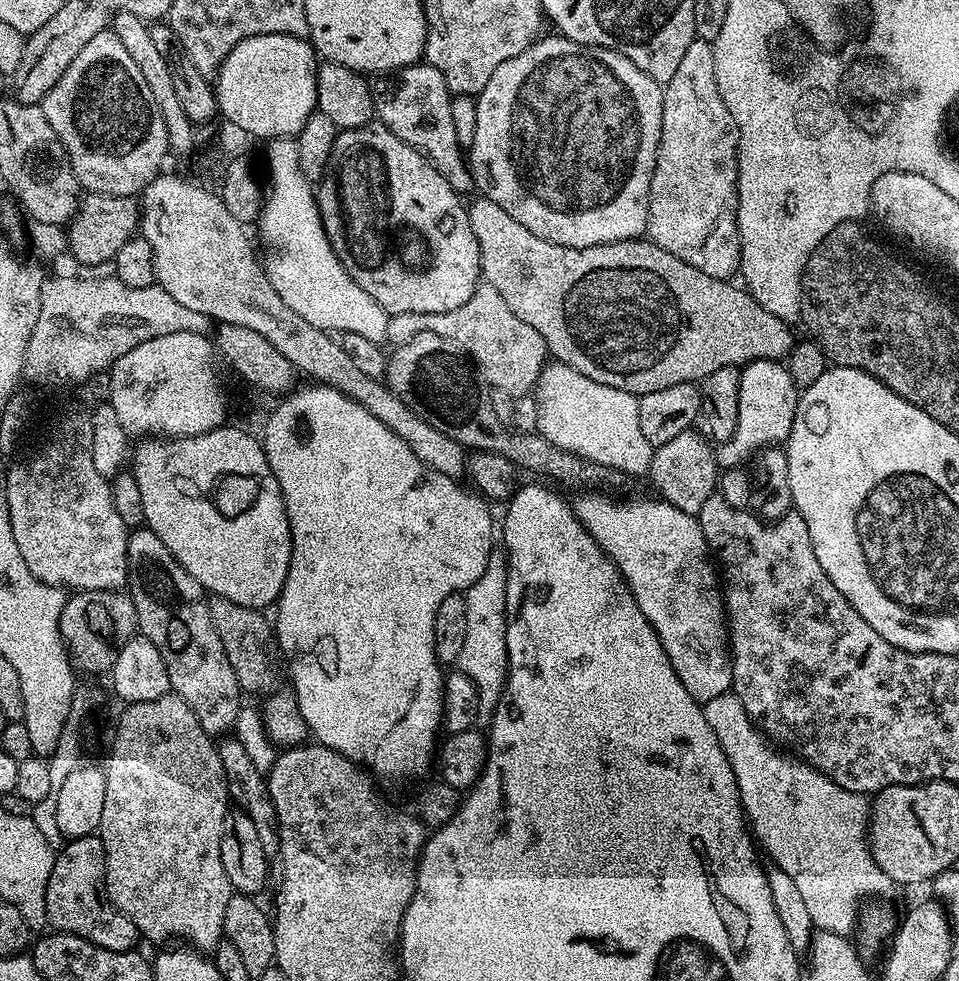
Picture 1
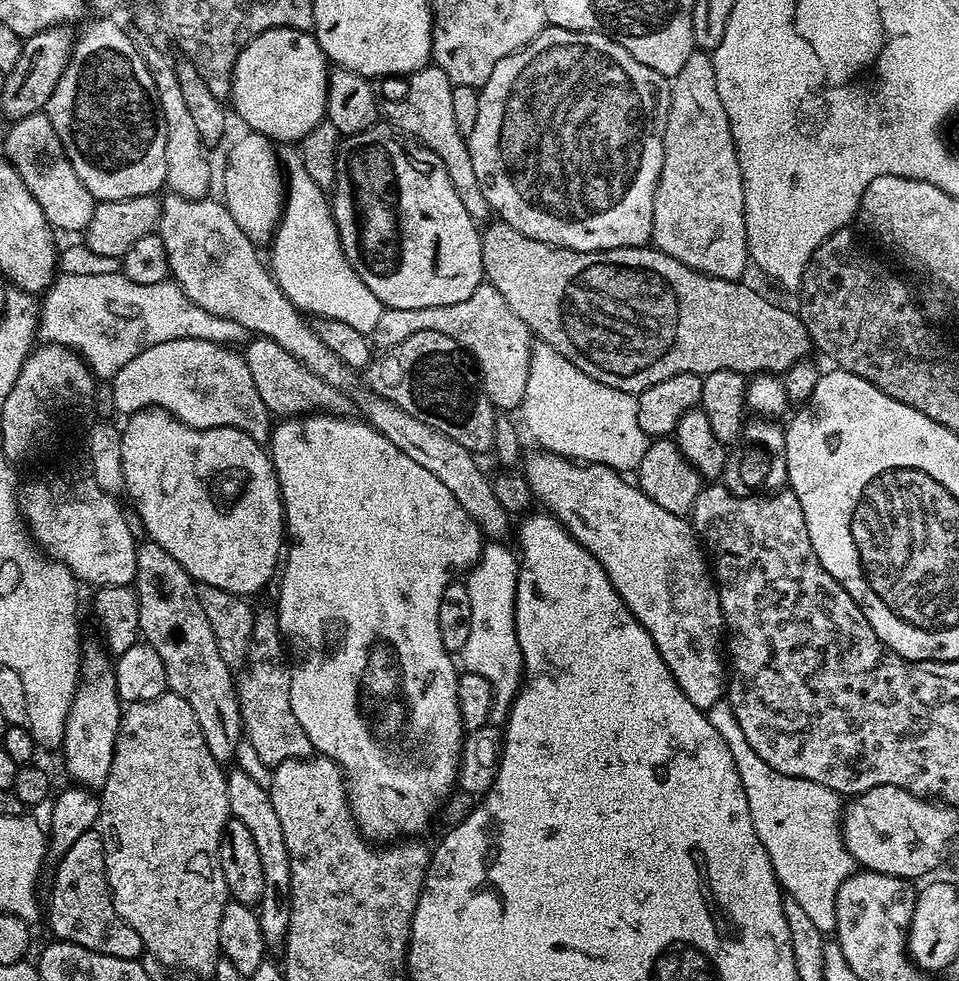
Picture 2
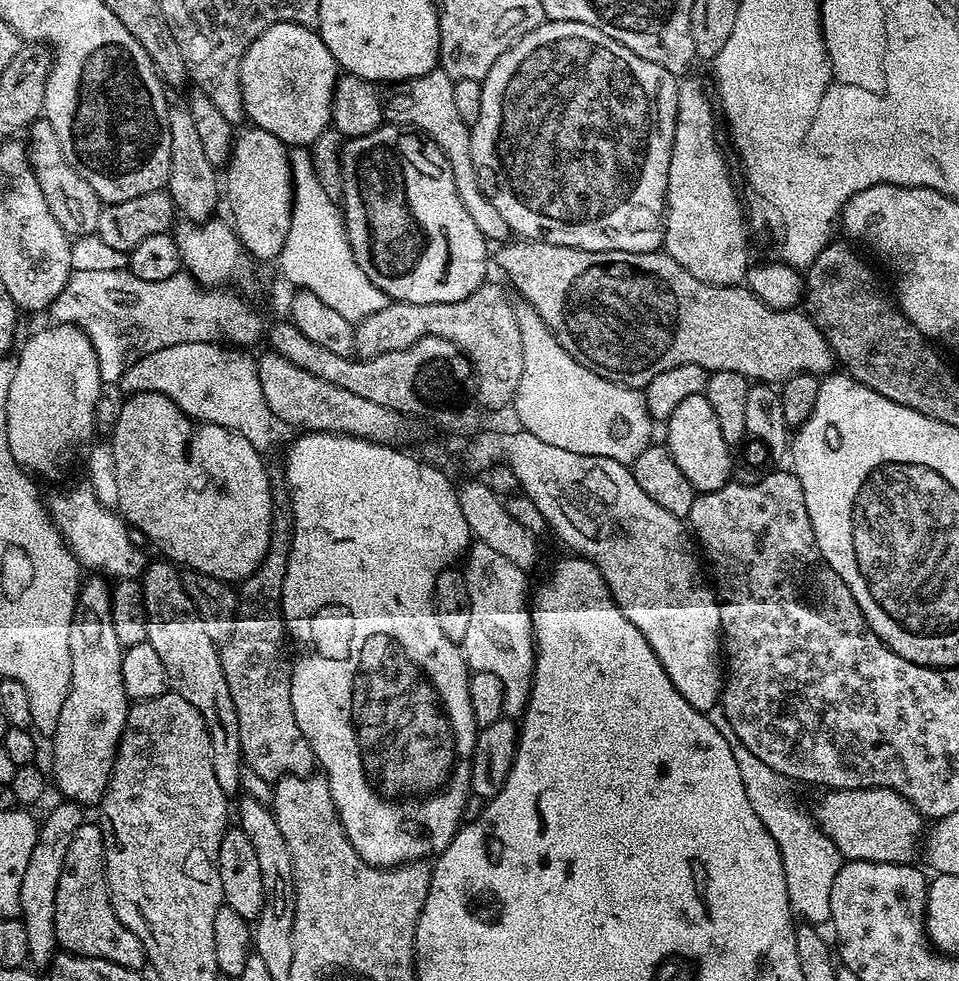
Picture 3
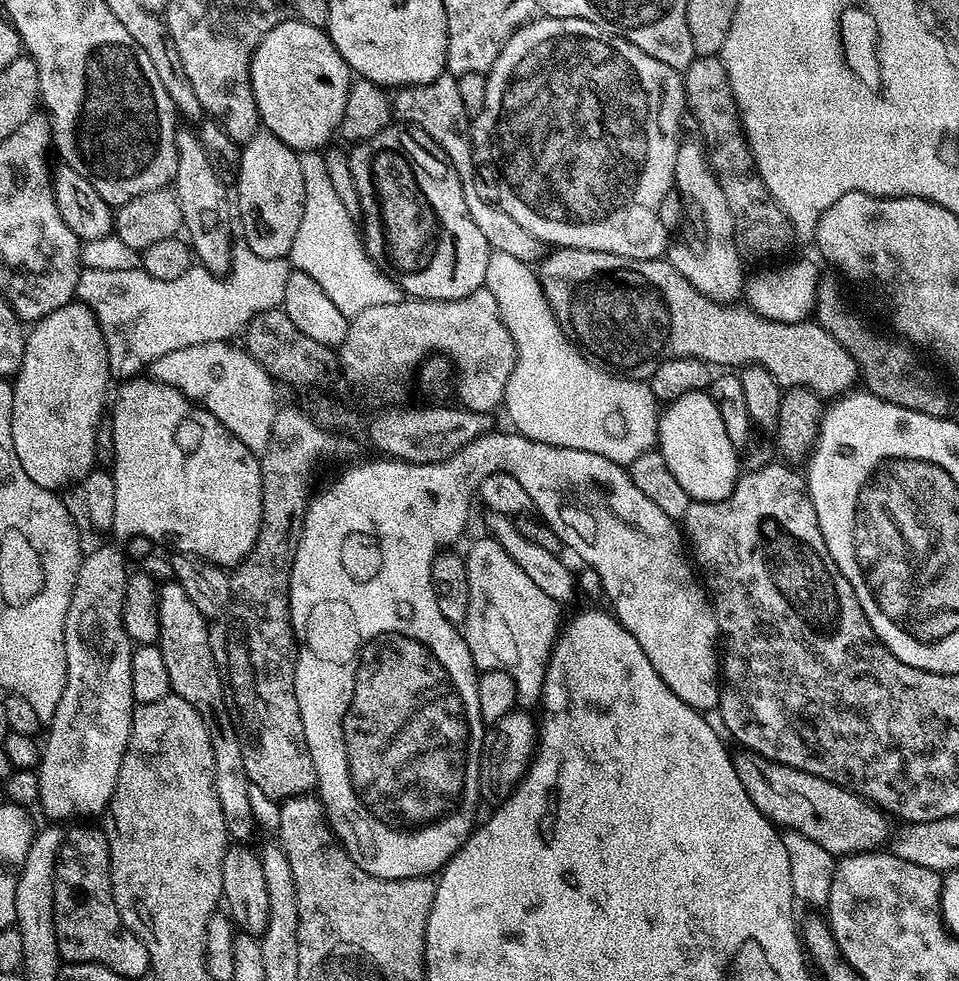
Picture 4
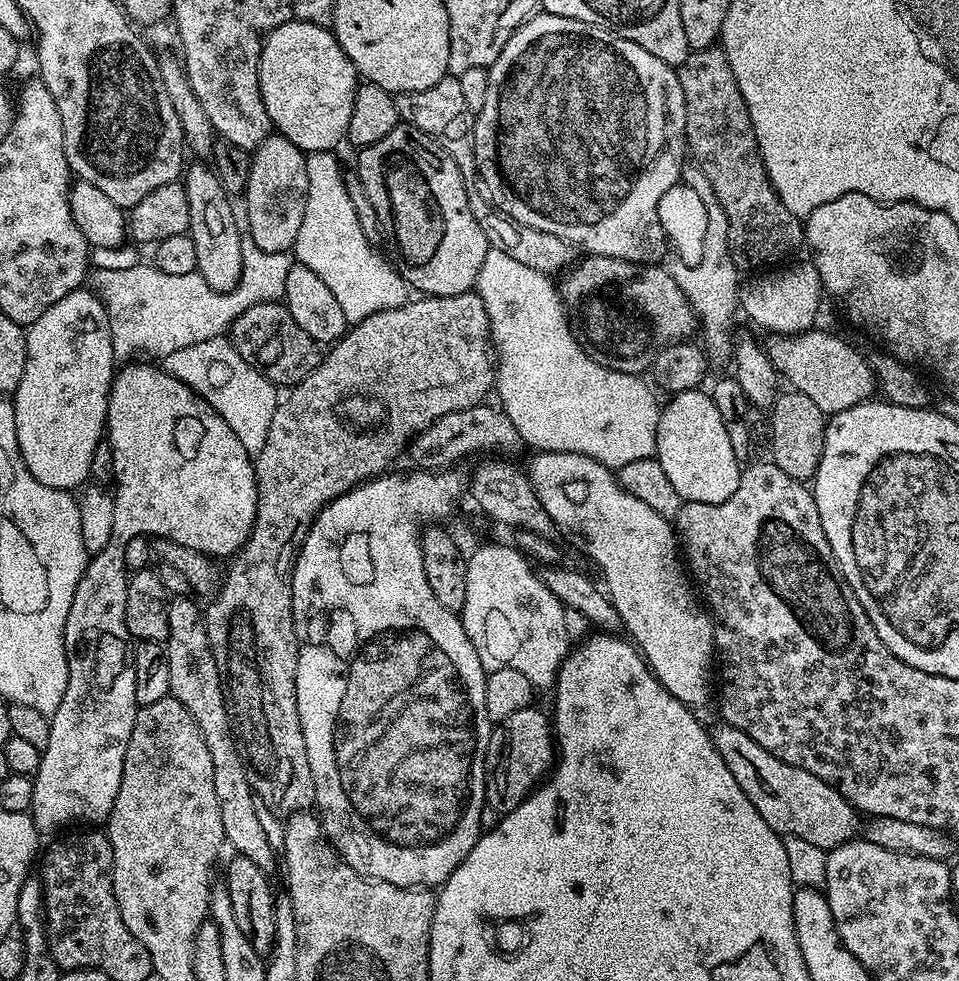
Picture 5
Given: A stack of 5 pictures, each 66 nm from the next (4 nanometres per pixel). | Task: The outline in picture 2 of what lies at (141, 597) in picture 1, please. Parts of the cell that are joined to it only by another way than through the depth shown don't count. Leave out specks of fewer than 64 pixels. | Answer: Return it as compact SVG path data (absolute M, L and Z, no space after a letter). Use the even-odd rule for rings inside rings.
M144 542L136 549L134 587L140 631L146 643L158 650L162 666L166 666L169 689L190 702L190 710L194 710L194 718L202 726L202 738L210 746L210 754L221 762L231 761L242 739L240 698L234 687L233 669L222 658L214 630L210 630L210 622L202 614L202 602L196 597L196 581L166 554L164 545Z

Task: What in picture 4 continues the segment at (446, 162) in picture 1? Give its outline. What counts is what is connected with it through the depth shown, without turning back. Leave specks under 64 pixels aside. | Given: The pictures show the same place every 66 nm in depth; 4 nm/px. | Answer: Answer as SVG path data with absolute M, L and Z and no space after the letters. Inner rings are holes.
M444 71L434 82L429 84L418 84L407 89L408 97L401 102L400 108L404 111L405 121L418 125L438 146L442 146L444 153L450 158L458 178L462 182L462 190L466 195L466 206L470 210L470 218L478 225L478 230L482 230L489 249L492 252L510 254L510 258L518 258L518 262L529 266L535 265L537 261L545 255L545 245L540 243L530 230L522 230L510 214L506 214L502 209L496 207L491 200L483 195L474 196L472 191L477 191L478 177L476 174L476 163L472 157L472 120L466 110L466 105L462 102L462 97L458 90L458 79L451 72Z

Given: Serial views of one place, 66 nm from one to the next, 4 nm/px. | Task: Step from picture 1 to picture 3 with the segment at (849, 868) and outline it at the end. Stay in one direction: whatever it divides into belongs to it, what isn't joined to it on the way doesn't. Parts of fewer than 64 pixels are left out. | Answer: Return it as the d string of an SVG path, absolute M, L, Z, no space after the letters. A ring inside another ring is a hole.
M717 706L707 712L709 722L726 738L730 750L734 750L734 762L738 762L738 770L742 770L742 782L746 786L746 794L758 814L762 818L762 826L770 830L770 838L778 846L782 854L782 870L786 870L786 890L792 903L793 913L801 921L815 926L827 925L831 921L830 886L834 886L834 878L838 874L842 857L838 846L822 834L815 819L804 808L796 805L796 796L792 793L793 781L788 777L770 770L762 758L754 758L746 746L734 734L734 726L724 717L723 707Z

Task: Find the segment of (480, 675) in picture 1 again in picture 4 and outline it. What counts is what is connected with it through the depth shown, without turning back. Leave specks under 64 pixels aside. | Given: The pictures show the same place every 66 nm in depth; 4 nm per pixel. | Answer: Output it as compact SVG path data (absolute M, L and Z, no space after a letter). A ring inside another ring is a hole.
M487 534L481 536L481 540L474 541L472 549L466 552L470 610L462 625L462 635L477 669L502 670L510 674L516 683L517 705L532 710L539 705L542 694L542 682L558 628L558 605L530 582L518 562L514 562L496 540Z

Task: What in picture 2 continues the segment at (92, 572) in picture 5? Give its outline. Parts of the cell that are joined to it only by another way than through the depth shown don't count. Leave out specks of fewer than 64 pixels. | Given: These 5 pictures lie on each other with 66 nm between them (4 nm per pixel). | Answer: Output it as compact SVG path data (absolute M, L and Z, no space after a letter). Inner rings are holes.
M147 408L141 412L131 413L127 417L128 425L123 425L120 437L122 438L122 474L124 475L124 492L126 496L132 499L135 515L142 518L142 523L148 531L148 540L153 544L162 544L166 550L166 554L170 554L170 558L174 558L174 562L178 562L178 566L182 566L182 570L186 570L186 574L190 574L197 585L205 584L206 586L218 586L218 590L226 590L235 596L252 598L255 592L260 592L268 583L277 575L278 569L282 564L282 553L286 548L286 525L284 523L284 501L280 499L280 483L276 480L276 469L272 466L271 455L266 451L265 445L259 444L254 438L250 438L250 434L246 434L237 428L188 428L181 420L173 418L169 412L163 412L161 408ZM99 643L97 644L83 645L80 658L80 685L76 688L76 697L66 718L66 734L62 745L65 770L76 779L73 781L77 785L89 790L103 788L110 774L110 762L114 758L114 746L122 711L113 657Z

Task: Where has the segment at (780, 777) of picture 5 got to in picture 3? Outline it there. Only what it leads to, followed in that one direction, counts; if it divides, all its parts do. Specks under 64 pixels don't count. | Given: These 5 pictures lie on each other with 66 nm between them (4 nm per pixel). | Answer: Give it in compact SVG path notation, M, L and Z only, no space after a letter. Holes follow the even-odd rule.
M838 788L823 795L816 812L814 808L814 819L845 861L911 864L917 859L926 820L905 796L889 788Z

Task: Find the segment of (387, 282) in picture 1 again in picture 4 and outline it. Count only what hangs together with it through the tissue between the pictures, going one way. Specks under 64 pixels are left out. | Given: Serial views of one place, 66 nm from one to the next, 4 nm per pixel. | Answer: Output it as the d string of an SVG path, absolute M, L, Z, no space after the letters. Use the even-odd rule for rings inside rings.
M393 122L378 134L374 134L374 138L359 141L353 148L356 149L351 149L348 152L348 161L350 162L350 174L354 176L354 186L358 190L359 215L364 216L364 224L362 220L364 248L368 251L368 257L387 272L388 277L399 286L401 293L418 300L457 300L474 290L483 288L490 249L485 236L482 235L482 230L478 230L474 218L470 218L470 210L466 206L466 193L462 190L462 182L458 178L450 158L442 150L442 146L438 146L438 142L434 142L434 138L430 138L430 134L426 134L426 130L422 130L414 123Z

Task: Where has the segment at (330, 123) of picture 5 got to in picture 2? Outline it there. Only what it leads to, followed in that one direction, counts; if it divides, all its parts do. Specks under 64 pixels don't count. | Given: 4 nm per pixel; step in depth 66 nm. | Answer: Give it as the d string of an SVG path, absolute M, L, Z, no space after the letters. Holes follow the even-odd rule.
M293 28L266 30L238 54L238 62L232 71L231 111L240 115L245 129L268 136L273 142L299 142L326 118L329 71L330 61L311 31Z

